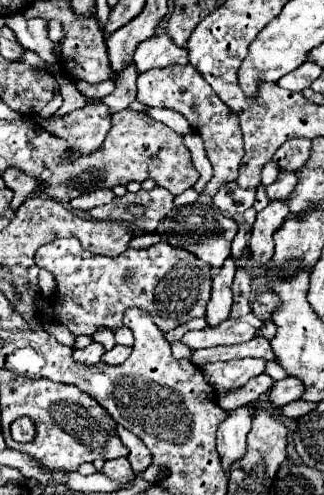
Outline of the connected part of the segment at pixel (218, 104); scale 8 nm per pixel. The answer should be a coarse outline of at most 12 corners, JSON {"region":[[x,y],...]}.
{"region":[[193,65],[151,69],[137,101],[181,113],[203,139],[213,179],[235,181],[243,135]]}

